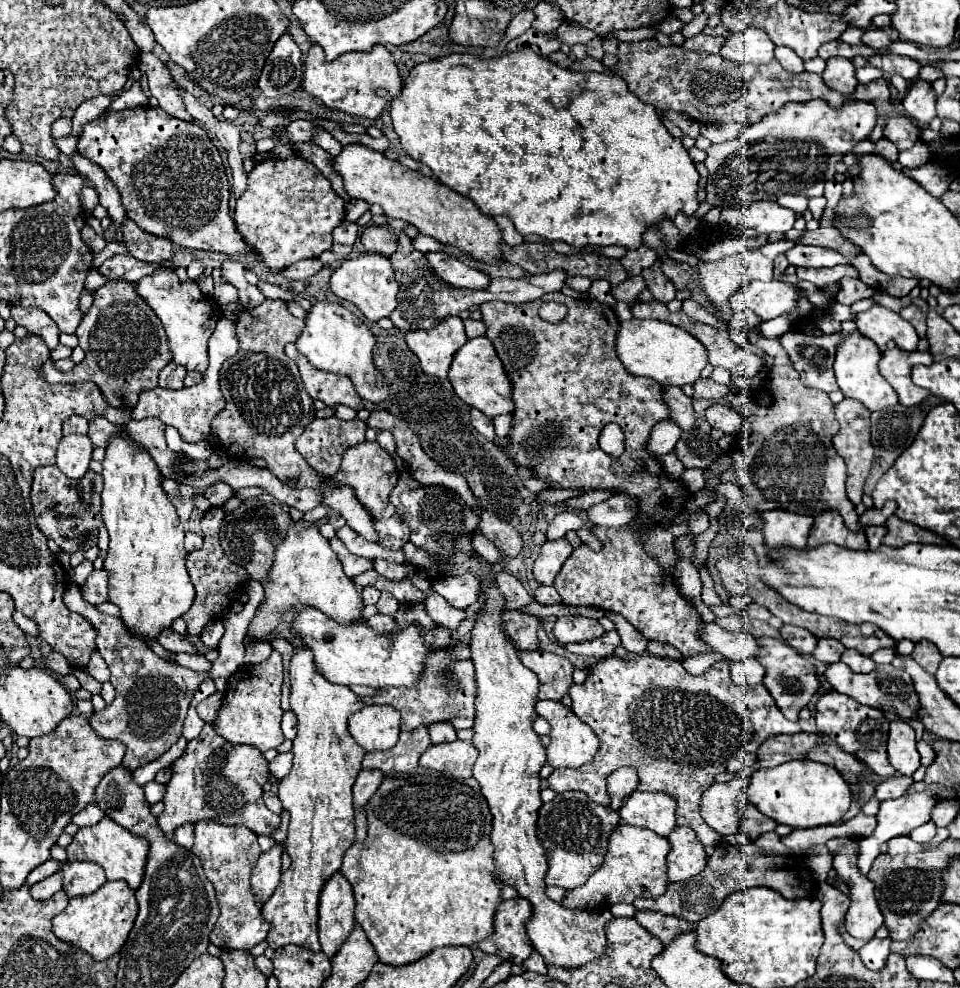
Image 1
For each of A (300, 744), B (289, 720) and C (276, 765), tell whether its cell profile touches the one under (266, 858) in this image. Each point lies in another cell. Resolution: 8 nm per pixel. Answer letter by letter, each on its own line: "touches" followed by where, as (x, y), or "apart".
A: touches (275, 889)
B: apart
C: apart

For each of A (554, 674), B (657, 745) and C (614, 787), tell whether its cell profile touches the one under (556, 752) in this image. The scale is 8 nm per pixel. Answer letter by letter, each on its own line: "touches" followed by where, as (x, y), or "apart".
A: touches (549, 699)
B: touches (596, 737)
C: apart

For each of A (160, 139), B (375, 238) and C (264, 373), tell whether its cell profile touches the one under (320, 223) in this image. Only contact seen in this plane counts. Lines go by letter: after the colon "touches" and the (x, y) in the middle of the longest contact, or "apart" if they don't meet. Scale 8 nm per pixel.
A: touches (240, 234)
B: apart
C: apart

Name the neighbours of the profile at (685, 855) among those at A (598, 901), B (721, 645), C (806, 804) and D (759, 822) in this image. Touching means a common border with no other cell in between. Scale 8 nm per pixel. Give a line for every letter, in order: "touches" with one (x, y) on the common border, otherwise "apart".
A: touches (666, 858)
B: apart
C: apart
D: apart

